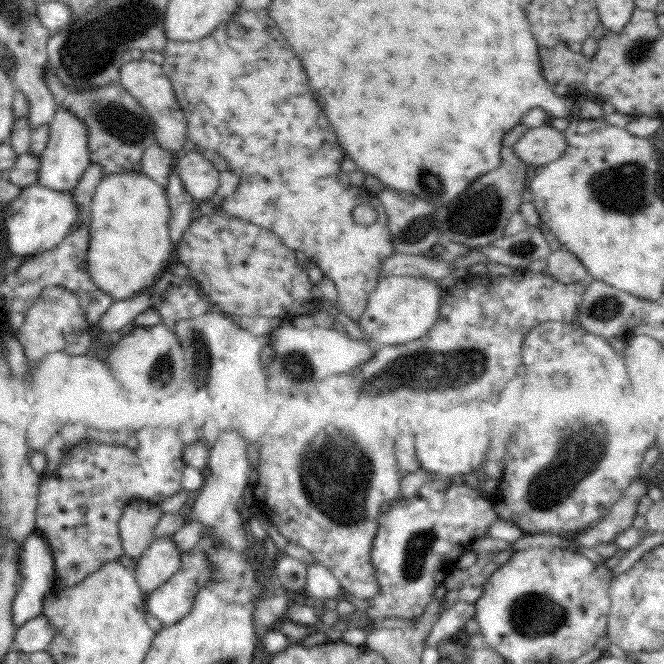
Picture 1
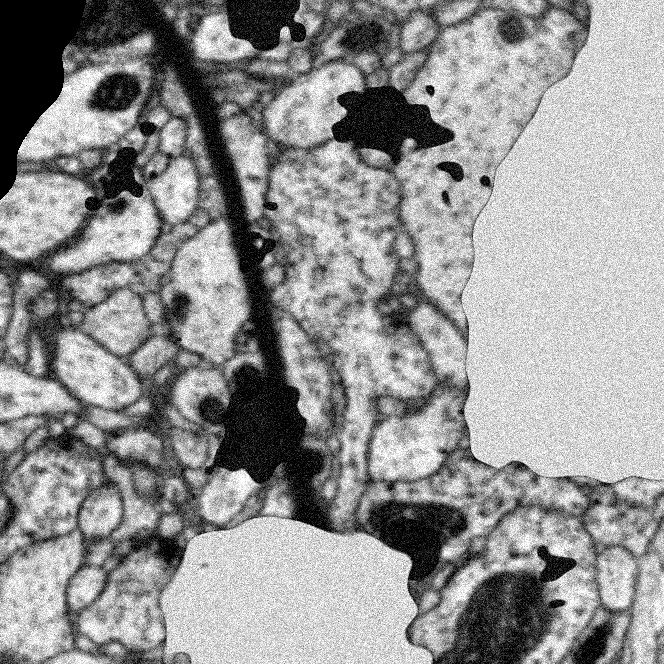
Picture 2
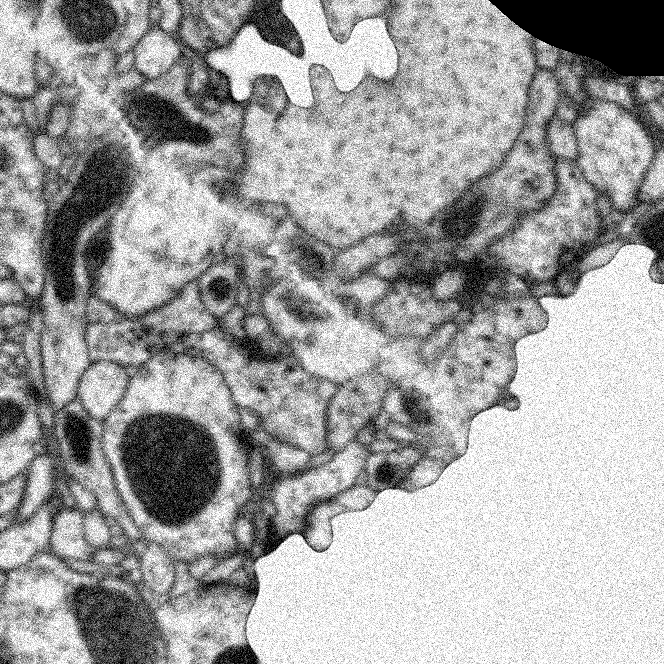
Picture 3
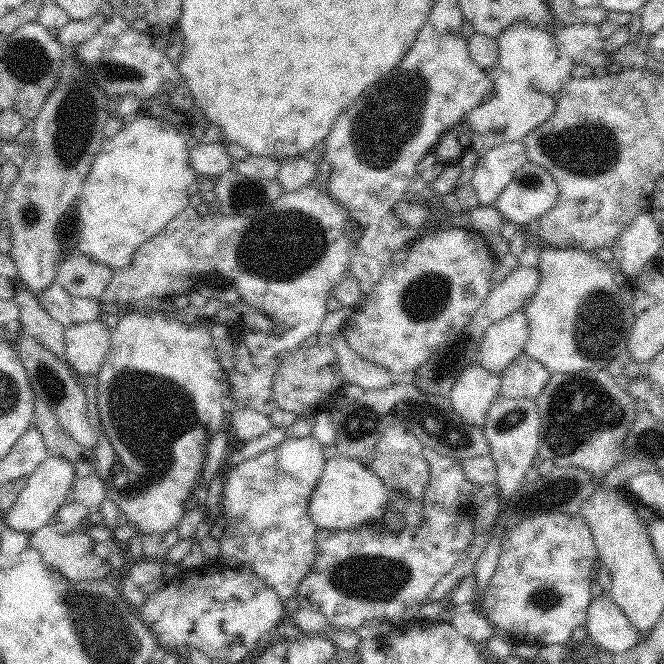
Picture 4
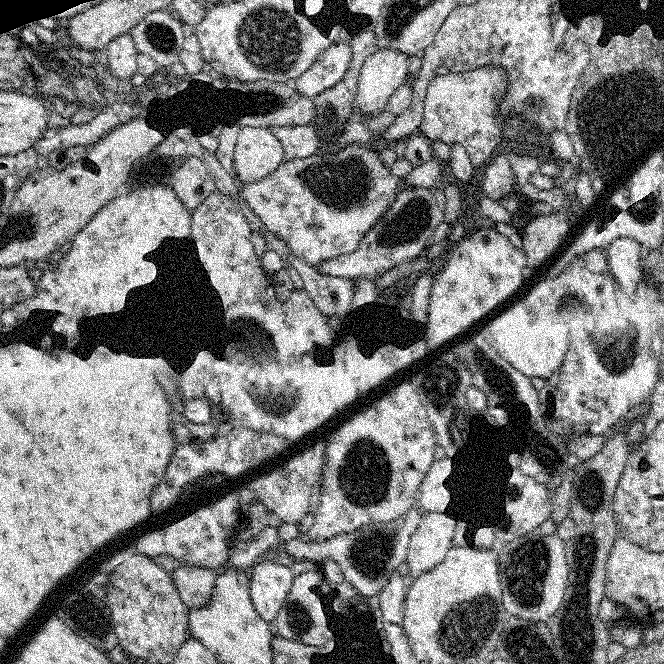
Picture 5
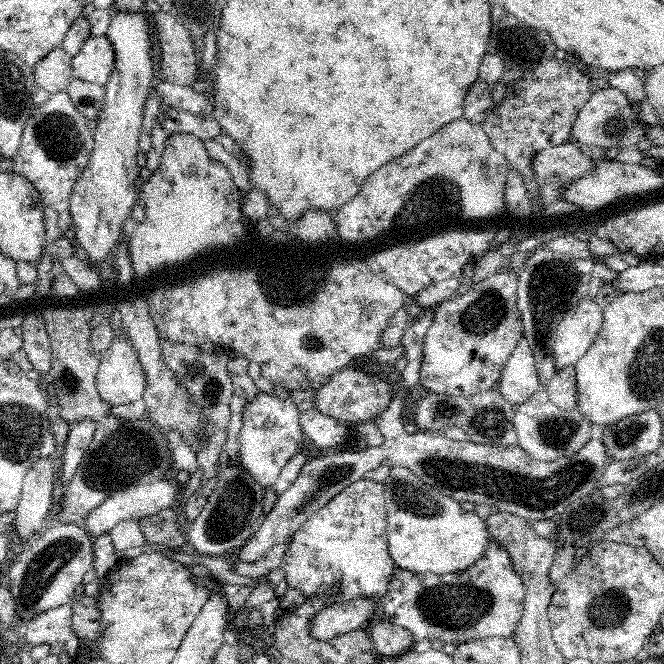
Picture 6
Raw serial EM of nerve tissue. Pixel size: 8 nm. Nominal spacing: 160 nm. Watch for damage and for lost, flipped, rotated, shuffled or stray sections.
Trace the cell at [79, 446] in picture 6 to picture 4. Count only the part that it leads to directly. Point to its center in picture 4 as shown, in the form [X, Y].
[28, 453]

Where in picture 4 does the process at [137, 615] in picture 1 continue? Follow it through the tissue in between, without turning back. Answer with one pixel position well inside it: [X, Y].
[638, 588]

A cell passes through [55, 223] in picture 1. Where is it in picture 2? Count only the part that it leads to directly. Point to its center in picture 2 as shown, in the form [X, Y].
[125, 226]

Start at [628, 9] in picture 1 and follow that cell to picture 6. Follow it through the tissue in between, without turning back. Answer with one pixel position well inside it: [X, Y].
[93, 61]

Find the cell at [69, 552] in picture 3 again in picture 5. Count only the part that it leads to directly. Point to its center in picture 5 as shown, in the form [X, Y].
[461, 106]

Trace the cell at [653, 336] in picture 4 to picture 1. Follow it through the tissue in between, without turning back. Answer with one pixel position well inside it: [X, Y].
[56, 323]

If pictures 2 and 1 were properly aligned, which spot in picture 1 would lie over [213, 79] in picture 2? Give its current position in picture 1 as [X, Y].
[81, 19]

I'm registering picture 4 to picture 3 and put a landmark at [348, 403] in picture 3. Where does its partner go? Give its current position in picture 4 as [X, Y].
[291, 385]

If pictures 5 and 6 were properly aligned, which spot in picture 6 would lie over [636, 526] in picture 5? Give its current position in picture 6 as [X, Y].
[619, 569]

